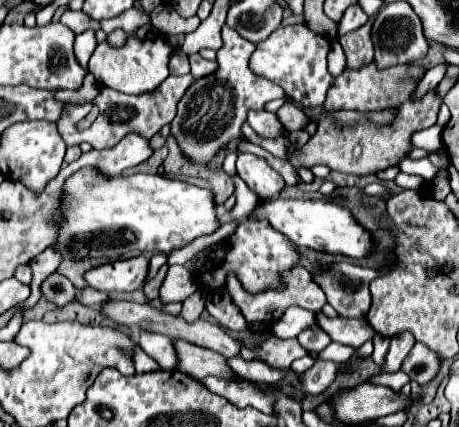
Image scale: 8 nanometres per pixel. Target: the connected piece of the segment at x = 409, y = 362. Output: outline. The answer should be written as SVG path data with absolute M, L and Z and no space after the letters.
M417 342L411 348L409 356L405 358L401 370L405 374L409 374L409 378L415 380L417 384L429 384L439 374L441 362L443 362L443 358L437 352L433 352L425 344Z

